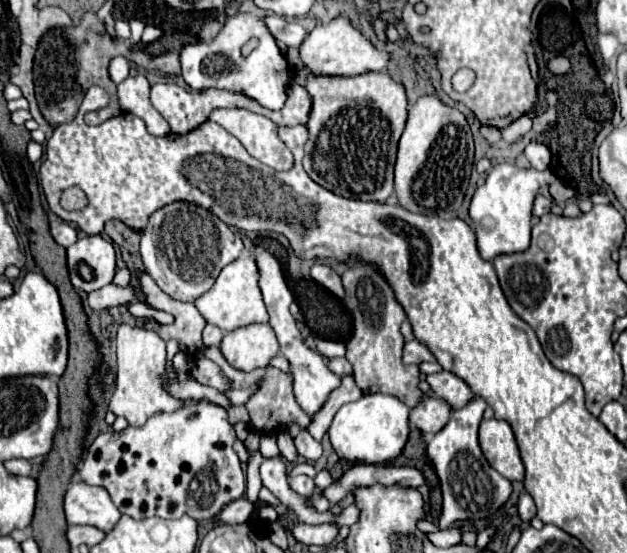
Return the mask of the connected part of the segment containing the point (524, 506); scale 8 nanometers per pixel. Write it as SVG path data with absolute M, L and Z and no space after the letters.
M523 493L523 495L519 497L517 511L519 511L519 517L521 517L523 523L529 523L529 521L535 517L535 503L533 503L533 499L529 497L529 493Z

